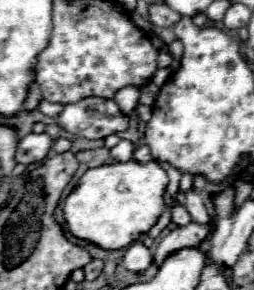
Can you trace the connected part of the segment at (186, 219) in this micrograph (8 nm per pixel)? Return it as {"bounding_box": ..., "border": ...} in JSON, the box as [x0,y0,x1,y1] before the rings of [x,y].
{"bounding_box":[164,195,192,227],"border":[[[164,195],[164,199],[166,199],[166,207],[172,209],[172,223],[174,223],[176,227],[184,227],[184,225],[188,225],[188,223],[192,221],[192,217],[188,215],[188,211],[186,211],[180,203],[176,203],[176,201],[170,199],[168,195]]]}

